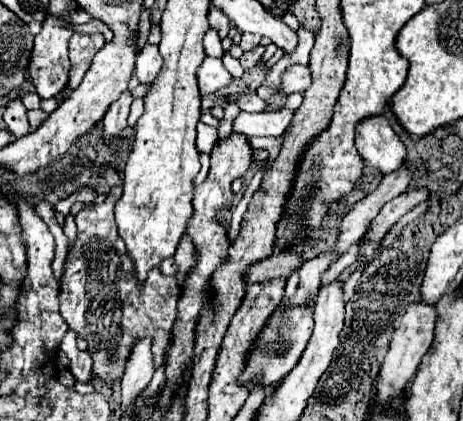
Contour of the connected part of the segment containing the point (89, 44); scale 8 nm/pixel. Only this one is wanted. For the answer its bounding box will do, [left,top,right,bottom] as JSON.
[63,34,105,98]

